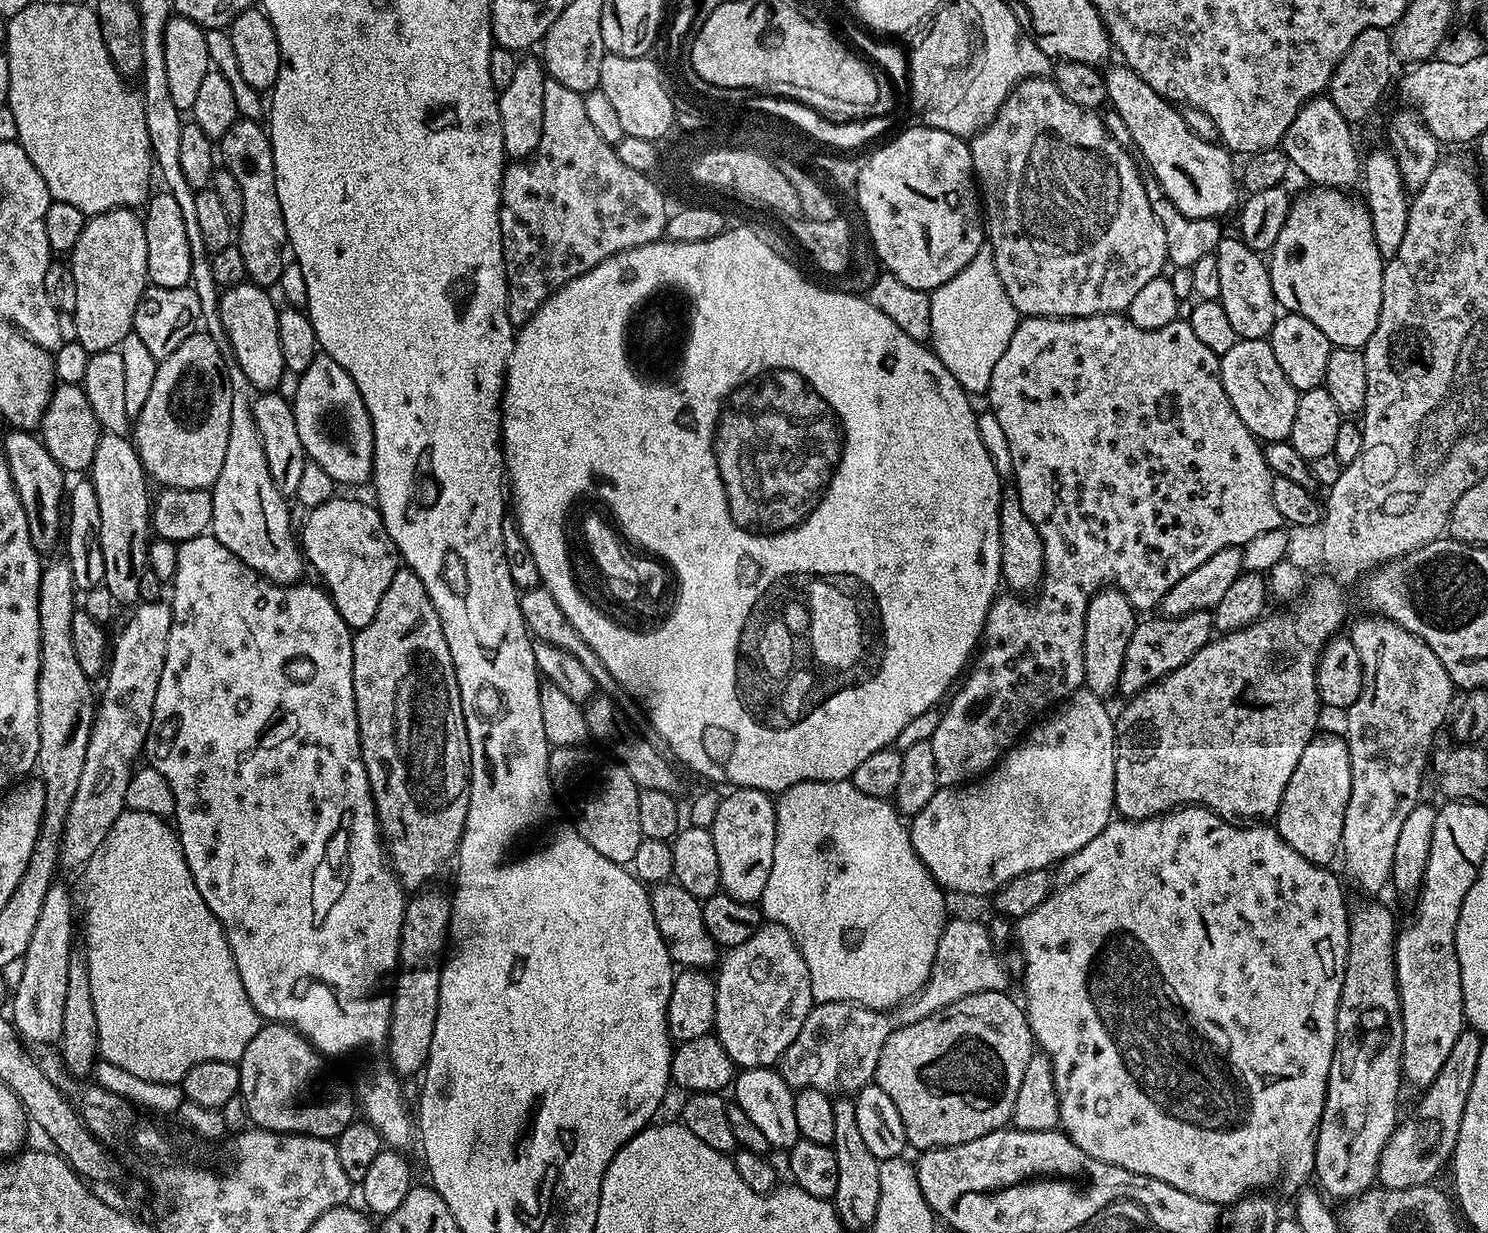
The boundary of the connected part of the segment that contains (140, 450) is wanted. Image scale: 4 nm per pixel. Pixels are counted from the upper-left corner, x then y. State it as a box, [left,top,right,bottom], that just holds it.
[134,330,232,489]

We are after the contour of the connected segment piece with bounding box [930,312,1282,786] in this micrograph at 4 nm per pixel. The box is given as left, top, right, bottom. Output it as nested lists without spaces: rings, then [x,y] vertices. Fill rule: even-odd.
[[[1107,312],[1101,316],[1025,316],[1019,321],[1009,345],[994,365],[986,395],[988,408],[996,415],[996,424],[1008,443],[1008,456],[1016,467],[1014,487],[1020,495],[1022,510],[1026,510],[1026,518],[1034,522],[1038,538],[1042,538],[1044,579],[1035,597],[1036,608],[1016,594],[997,595],[996,601],[990,606],[984,623],[982,647],[975,653],[963,677],[964,685],[962,680],[951,693],[952,701],[951,696],[947,701],[948,709],[940,712],[938,730],[934,730],[930,741],[934,750],[936,782],[940,786],[963,786],[983,777],[1025,735],[1026,729],[1037,717],[1084,688],[1084,623],[1086,610],[1097,592],[1111,586],[1126,594],[1132,607],[1137,610],[1152,608],[1155,604],[1157,607],[1174,582],[1186,578],[1190,570],[1198,570],[1198,566],[1202,566],[1206,558],[1218,554],[1218,550],[1240,548],[1248,544],[1250,538],[1258,538],[1258,534],[1282,527],[1278,506],[1274,506],[1272,497],[1274,473],[1266,462],[1261,441],[1252,435],[1246,422],[1238,418],[1238,410],[1234,410],[1230,398],[1226,398],[1220,377],[1220,356],[1194,334],[1187,319],[1177,318],[1158,329],[1143,329],[1119,312]]]

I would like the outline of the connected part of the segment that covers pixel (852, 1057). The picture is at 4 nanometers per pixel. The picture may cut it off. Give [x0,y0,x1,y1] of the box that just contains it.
[778,919,1009,1094]

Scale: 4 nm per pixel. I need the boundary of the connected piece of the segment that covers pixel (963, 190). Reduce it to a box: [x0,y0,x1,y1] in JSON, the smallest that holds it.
[855,122,986,293]

